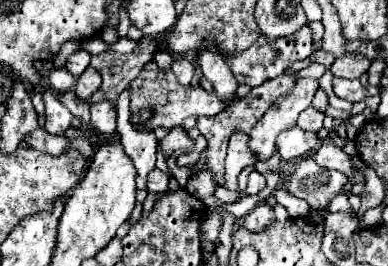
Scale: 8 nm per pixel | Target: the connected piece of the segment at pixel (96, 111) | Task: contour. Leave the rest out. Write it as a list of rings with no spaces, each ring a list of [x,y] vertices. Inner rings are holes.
[[[99,101],[95,105],[91,105],[91,125],[99,131],[99,133],[107,133],[113,135],[115,133],[115,119],[117,119],[117,111],[115,111],[115,101]]]

